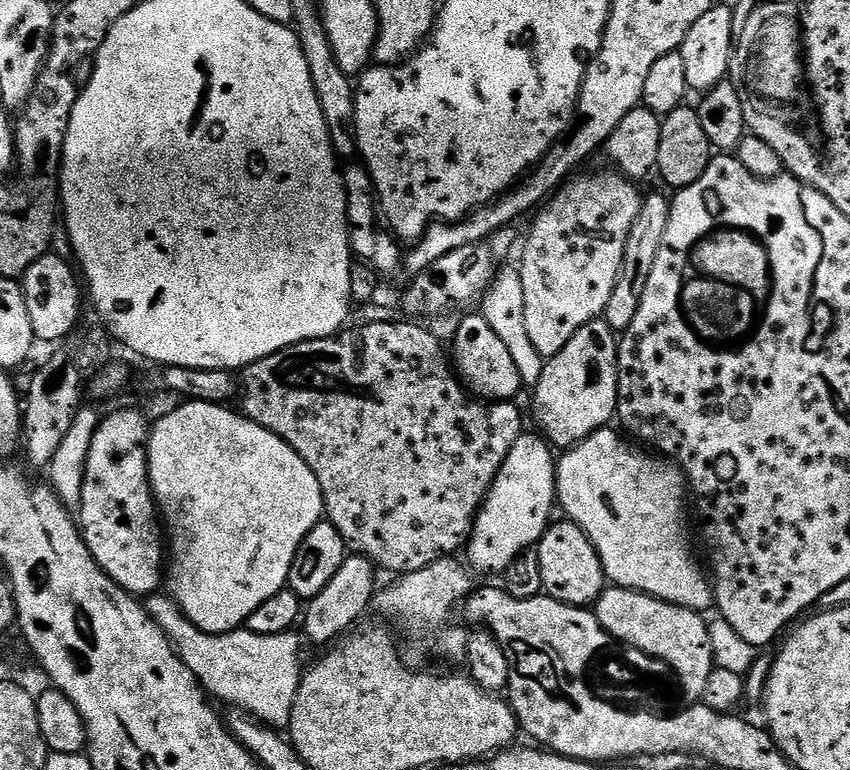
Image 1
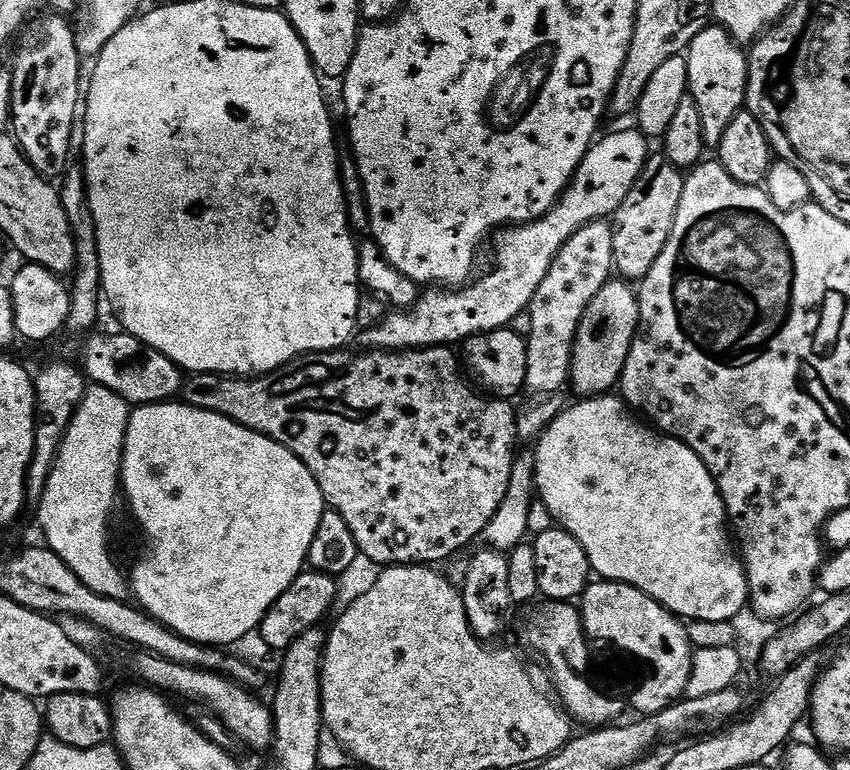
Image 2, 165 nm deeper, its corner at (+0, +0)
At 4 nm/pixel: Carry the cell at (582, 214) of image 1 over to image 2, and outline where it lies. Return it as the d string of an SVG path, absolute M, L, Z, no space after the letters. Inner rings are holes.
M595 220L582 226L554 260L538 294L532 299L530 315L532 328L526 333L528 342L528 373L526 388L532 394L552 398L563 388L567 389L572 375L572 351L586 306L594 302L598 290L614 276L614 234L608 220Z

